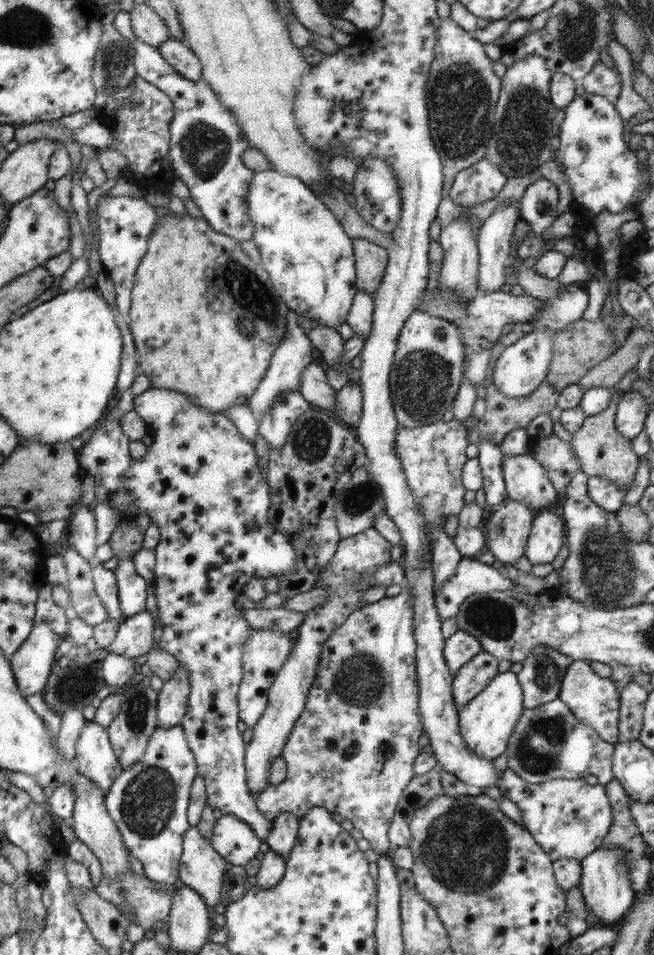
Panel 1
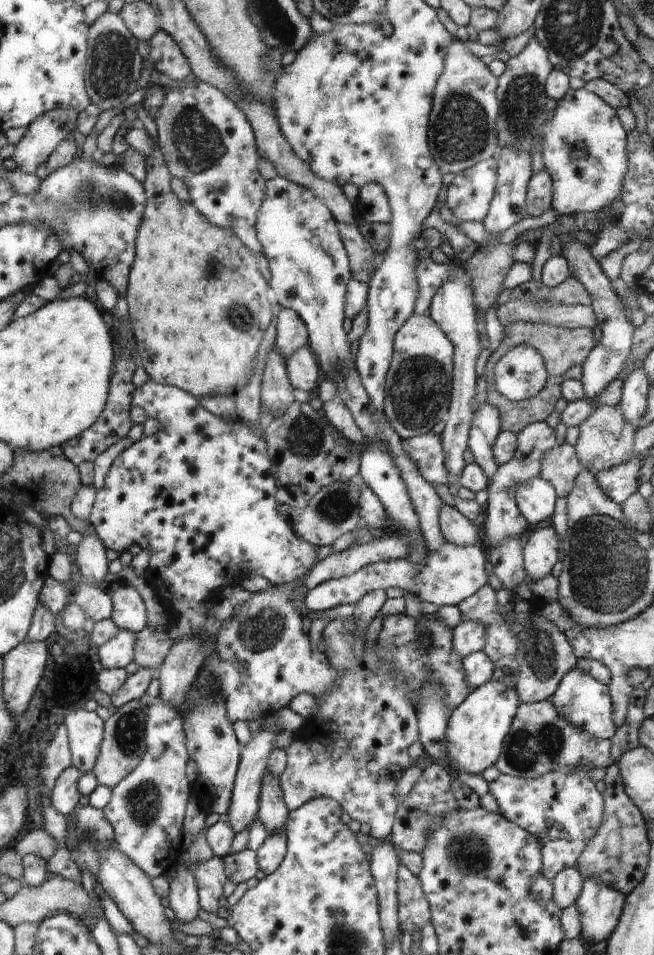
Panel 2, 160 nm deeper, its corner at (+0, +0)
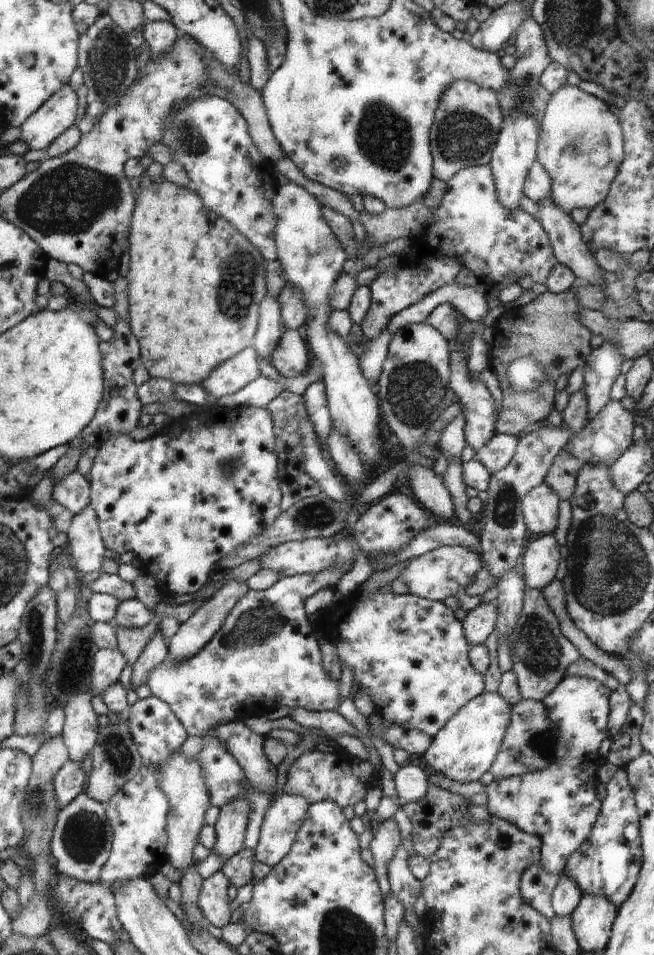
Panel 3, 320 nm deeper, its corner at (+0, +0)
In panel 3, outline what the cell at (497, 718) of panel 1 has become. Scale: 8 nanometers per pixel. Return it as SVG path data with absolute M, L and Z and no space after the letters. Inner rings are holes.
M484 692L460 708L454 716L433 738L433 742L423 754L426 764L434 772L456 782L469 783L480 780L484 772L491 770L501 748L511 722L514 710L512 704L504 700L500 693Z

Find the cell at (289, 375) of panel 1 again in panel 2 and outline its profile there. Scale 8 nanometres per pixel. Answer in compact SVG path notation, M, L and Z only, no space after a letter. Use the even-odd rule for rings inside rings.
M283 308L276 316L277 335L274 347L287 356L297 348L308 345L308 331L305 322L295 310Z

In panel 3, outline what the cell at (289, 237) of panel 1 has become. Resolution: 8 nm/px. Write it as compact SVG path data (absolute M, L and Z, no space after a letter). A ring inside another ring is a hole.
M294 183L280 185L280 190L275 194L274 212L278 220L275 226L275 245L278 249L279 262L282 270L285 272L286 285L296 287L302 291L305 298L308 314L306 328L303 329L304 338L308 344L310 354L314 359L321 362L323 380L325 384L325 393L327 396L327 405L331 414L331 423L338 434L347 438L351 447L359 454L363 465L376 466L380 460L380 452L382 452L382 438L378 440L378 432L380 432L380 406L376 396L372 394L370 382L362 373L362 366L359 366L358 356L356 352L350 348L350 345L342 338L334 329L327 324L330 323L332 316L332 290L340 276L342 264L344 264L344 251L342 242L335 235L335 231L331 225L324 220L322 204L307 190Z

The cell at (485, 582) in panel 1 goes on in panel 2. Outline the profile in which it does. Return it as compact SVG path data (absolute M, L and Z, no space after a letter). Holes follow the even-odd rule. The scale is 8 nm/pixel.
M444 541L436 550L428 550L424 563L413 563L406 559L377 562L354 574L339 579L330 579L319 584L305 594L305 606L310 613L321 613L340 605L355 604L364 594L378 588L387 590L390 586L398 586L406 593L416 593L426 602L434 606L456 606L465 598L472 596L487 584L486 552L478 544L455 545Z

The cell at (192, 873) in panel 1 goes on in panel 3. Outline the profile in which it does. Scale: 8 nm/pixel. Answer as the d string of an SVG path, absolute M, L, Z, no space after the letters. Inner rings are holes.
M214 873L203 879L199 892L199 907L203 911L206 922L212 926L225 927L230 922L230 900L228 900L228 879L222 873Z

